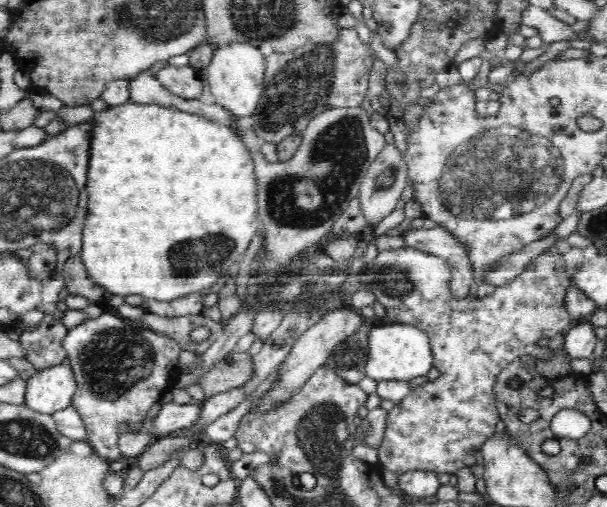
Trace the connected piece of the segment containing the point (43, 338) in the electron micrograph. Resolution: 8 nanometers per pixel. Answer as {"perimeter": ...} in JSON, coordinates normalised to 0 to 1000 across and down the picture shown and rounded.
{"perimeter":[[[87,621],[74,623],[51,645],[33,651],[31,675],[43,692],[43,710],[63,732],[110,712],[100,671],[112,651]]]}

